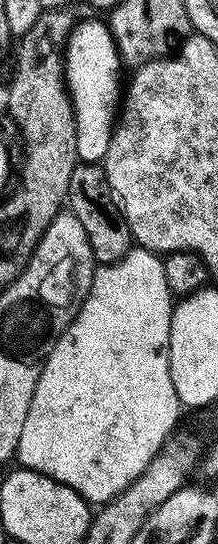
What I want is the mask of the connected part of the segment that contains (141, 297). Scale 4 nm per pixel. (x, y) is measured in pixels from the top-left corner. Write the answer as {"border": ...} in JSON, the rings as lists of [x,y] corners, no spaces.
{"border":[[[131,248],[131,250],[129,250],[129,252],[127,252],[120,260],[99,265],[97,269],[95,269],[94,279],[92,280],[92,288],[88,292],[88,296],[84,300],[84,304],[80,308],[80,312],[76,312],[76,316],[70,321],[68,328],[60,336],[60,340],[56,340],[56,344],[52,348],[52,352],[42,364],[40,380],[36,384],[36,392],[32,396],[32,408],[28,408],[28,420],[24,420],[24,432],[20,432],[20,444],[18,445],[18,452],[16,455],[17,461],[27,470],[35,470],[37,473],[50,477],[52,480],[58,481],[60,484],[66,485],[70,489],[74,489],[79,496],[86,499],[86,501],[90,504],[95,504],[95,502],[98,502],[97,504],[108,503],[120,492],[127,490],[128,487],[130,487],[145,470],[147,470],[150,466],[150,461],[153,460],[160,451],[162,451],[162,446],[166,443],[167,438],[171,437],[171,435],[175,433],[174,425],[178,422],[178,413],[183,413],[184,410],[182,401],[180,401],[177,396],[176,388],[172,382],[172,372],[170,371],[170,316],[172,313],[172,295],[170,289],[168,288],[168,280],[164,276],[162,263],[163,259],[152,250]]]}

